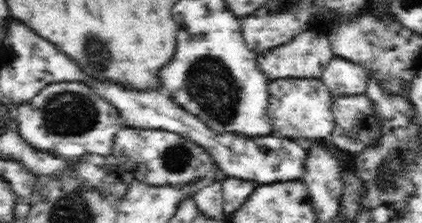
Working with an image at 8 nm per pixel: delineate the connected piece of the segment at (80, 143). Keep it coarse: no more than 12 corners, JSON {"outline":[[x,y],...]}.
{"outline":[[88,85],[18,105],[30,147],[70,163],[112,155],[128,126]]}

